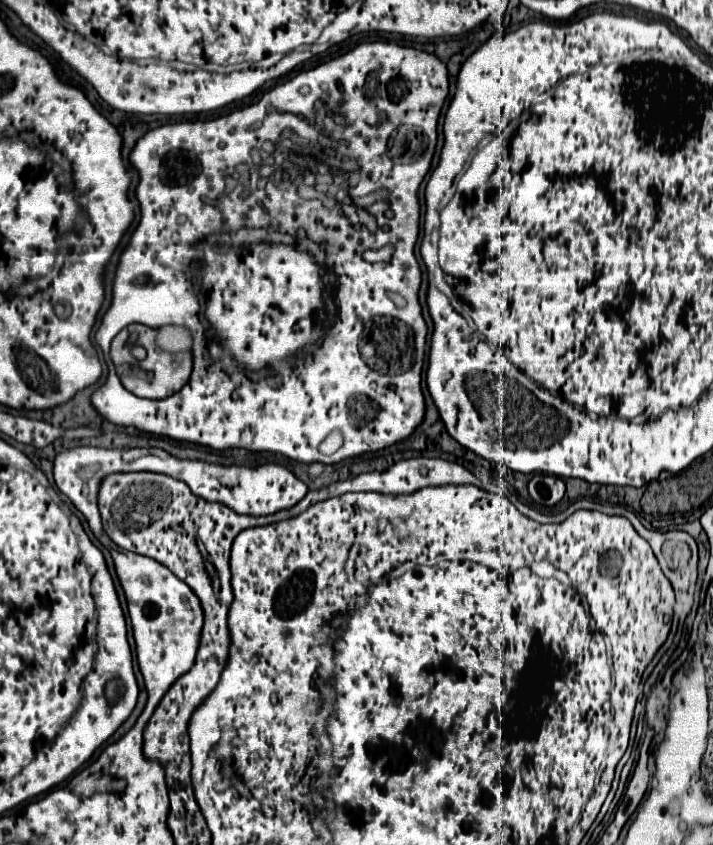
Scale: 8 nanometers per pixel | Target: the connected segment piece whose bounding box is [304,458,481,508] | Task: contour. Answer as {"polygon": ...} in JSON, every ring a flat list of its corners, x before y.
{"polygon":[[410,458,410,460,402,460,402,462,392,464,384,472,366,472,366,474,360,474,360,476,354,476,354,478,348,478,348,480,342,480,342,482,334,482,330,486,320,488,320,490,310,490,304,496,304,504,308,508,314,502,320,502,320,500,326,500,326,498,332,498,332,496,340,496,340,494,346,494,346,492,410,494,410,492,416,492,416,490,420,490,424,486,442,486,442,484,472,484,481,486,481,482,472,472,468,472,464,466,460,466,456,462,448,462,448,460,442,460,442,458]]}

